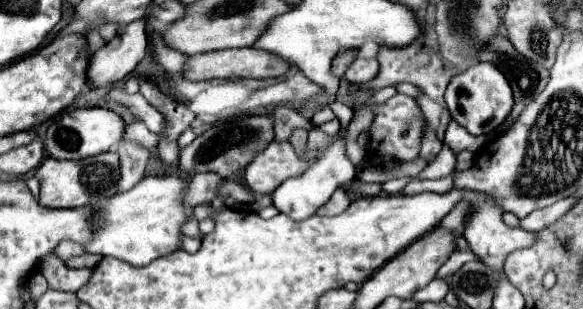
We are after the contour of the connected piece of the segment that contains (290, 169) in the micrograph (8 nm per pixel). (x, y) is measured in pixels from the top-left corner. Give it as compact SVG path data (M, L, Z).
M316 127L308 135L308 153L306 159L300 159L292 147L290 141L272 141L264 151L260 151L246 167L244 179L246 185L258 193L272 193L282 181L288 177L296 177L306 171L306 167L312 163L316 149L326 147L334 139L332 135L324 135Z

